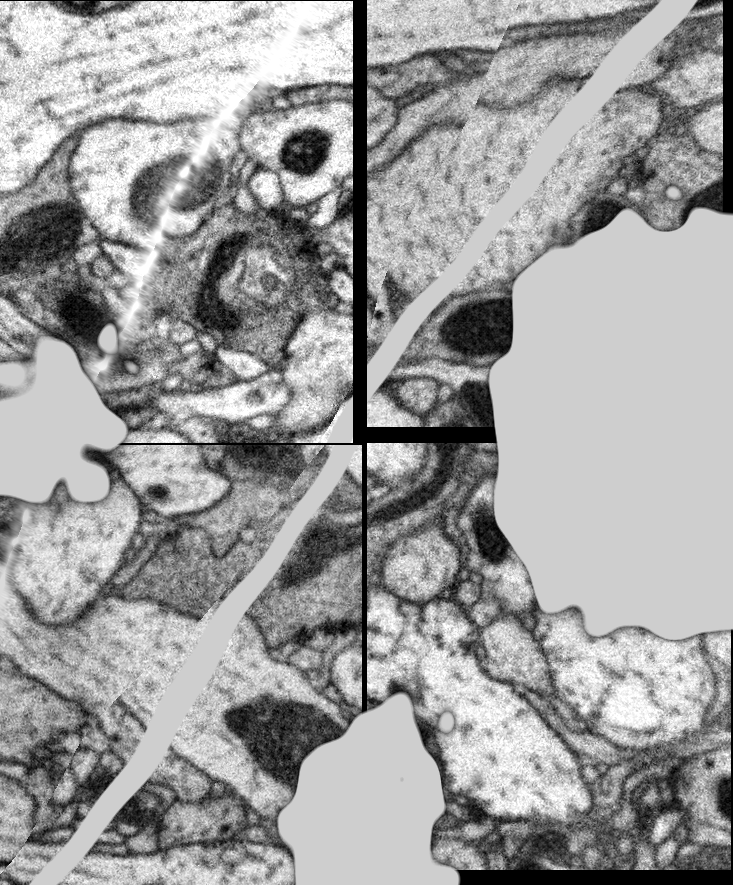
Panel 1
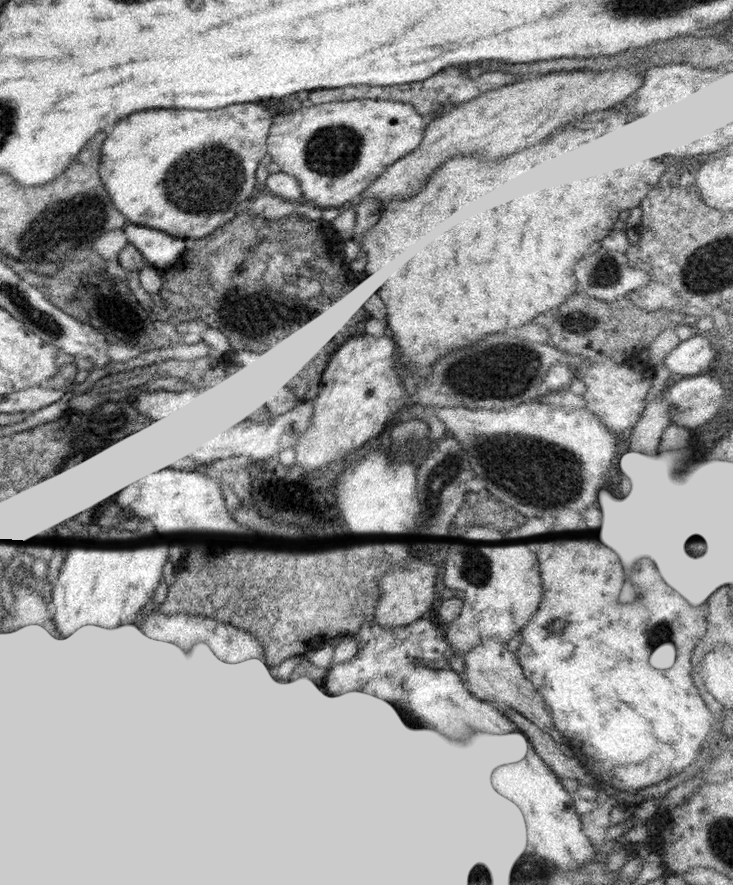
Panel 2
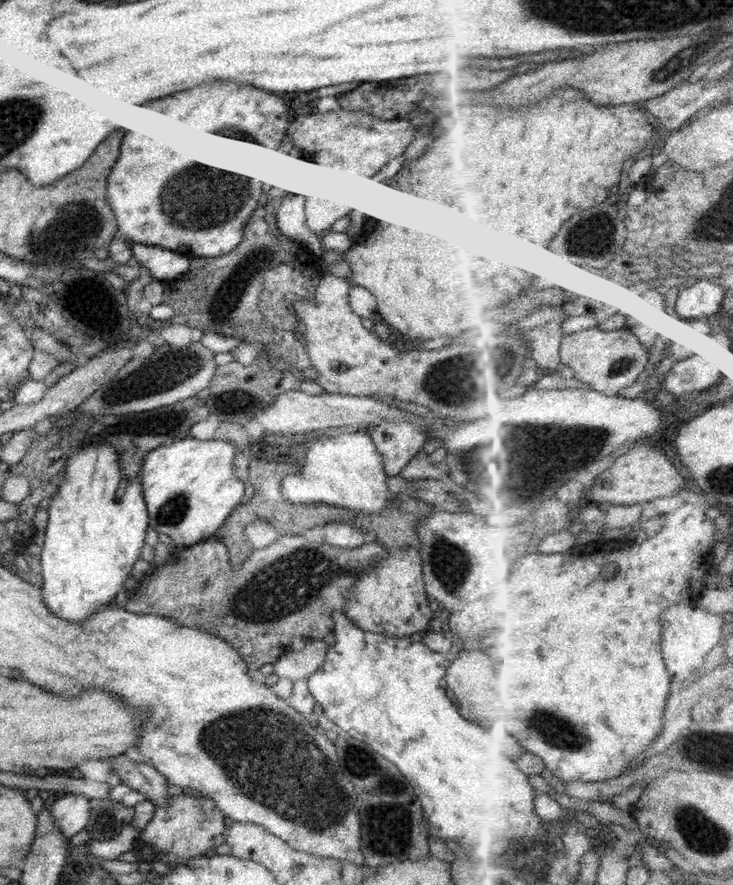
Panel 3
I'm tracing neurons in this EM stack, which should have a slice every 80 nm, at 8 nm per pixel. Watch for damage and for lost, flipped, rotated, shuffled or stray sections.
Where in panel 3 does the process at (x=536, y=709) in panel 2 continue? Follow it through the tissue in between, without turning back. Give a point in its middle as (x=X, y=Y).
(x=469, y=679)

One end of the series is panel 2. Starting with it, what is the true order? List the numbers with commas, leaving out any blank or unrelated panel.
2, 1, 3

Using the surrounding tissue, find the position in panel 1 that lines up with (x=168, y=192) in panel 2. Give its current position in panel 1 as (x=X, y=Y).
(x=139, y=208)

